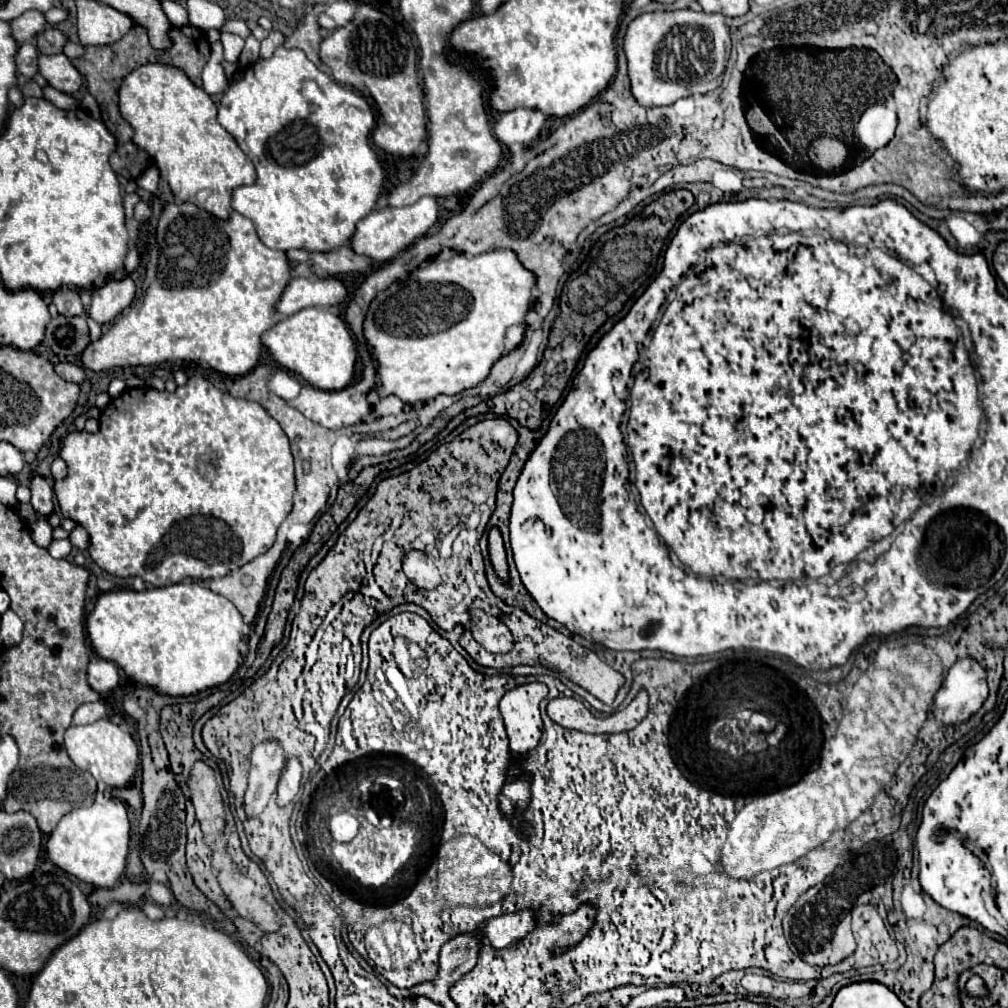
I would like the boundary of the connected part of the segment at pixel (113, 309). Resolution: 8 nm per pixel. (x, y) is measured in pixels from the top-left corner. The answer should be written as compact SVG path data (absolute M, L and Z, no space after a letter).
M127 276L119 282L111 280L103 288L93 292L93 302L89 308L89 316L99 324L111 322L117 314L121 314L135 298L135 284Z

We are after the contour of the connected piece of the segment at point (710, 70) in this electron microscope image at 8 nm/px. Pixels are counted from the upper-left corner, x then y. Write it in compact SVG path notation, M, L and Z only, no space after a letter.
M695 10L651 12L637 16L629 24L623 48L629 64L631 90L637 102L643 106L669 106L675 104L679 98L693 96L697 92L703 94L721 84L721 74L725 72L729 50L731 50L731 36L723 14L707 14Z

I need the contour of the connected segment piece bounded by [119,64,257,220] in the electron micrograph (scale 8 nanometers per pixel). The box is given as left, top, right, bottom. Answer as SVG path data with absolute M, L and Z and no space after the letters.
M145 64L121 84L119 110L135 130L133 142L155 158L173 196L229 220L233 190L253 184L257 174L235 138L217 122L217 108L209 94L173 66Z

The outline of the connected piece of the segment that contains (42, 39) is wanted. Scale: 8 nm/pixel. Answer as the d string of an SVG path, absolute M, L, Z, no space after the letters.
M49 26L37 36L35 42L37 42L37 48L41 54L61 54L63 46L67 44L67 38L59 28Z

